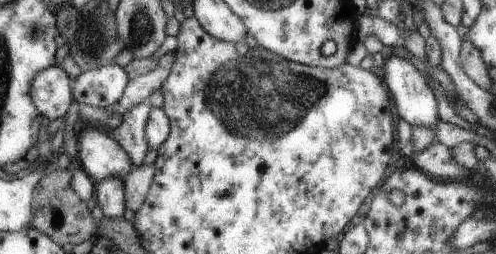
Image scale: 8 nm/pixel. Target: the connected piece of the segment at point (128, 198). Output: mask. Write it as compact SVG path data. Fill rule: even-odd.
M140 164L134 166L125 177L125 206L135 213L144 203L146 194L153 181L155 164Z

